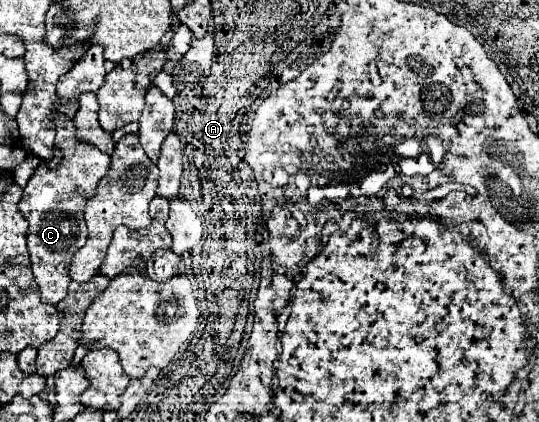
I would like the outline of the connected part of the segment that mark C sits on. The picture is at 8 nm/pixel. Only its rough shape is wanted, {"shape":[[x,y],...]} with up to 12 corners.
{"shape":[[55,114],[55,170],[19,200],[41,300],[65,298],[85,202],[111,158]]}

